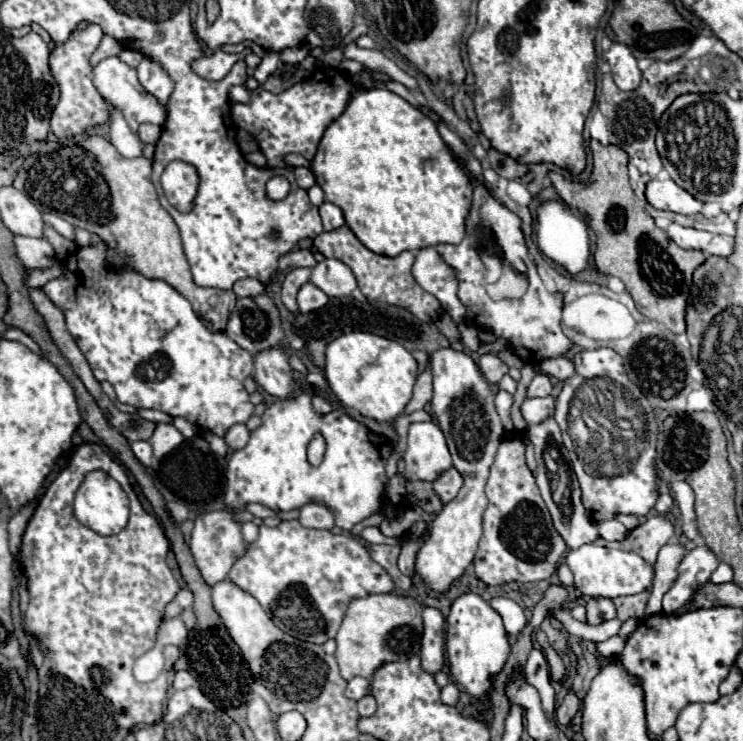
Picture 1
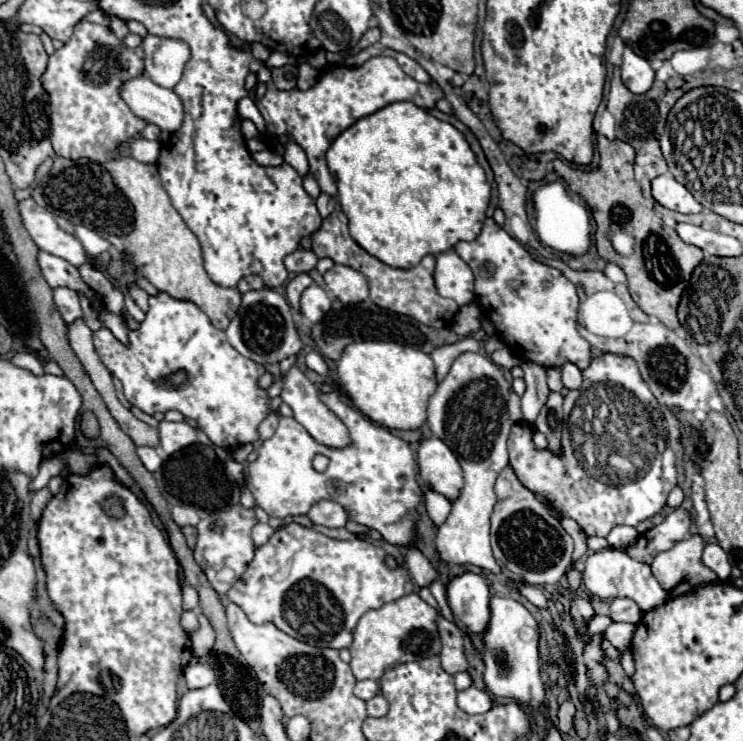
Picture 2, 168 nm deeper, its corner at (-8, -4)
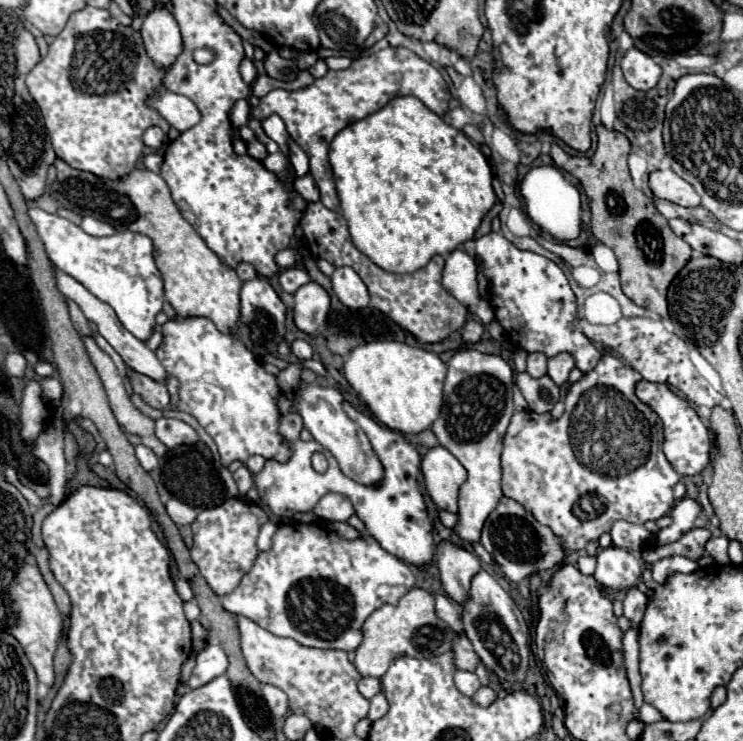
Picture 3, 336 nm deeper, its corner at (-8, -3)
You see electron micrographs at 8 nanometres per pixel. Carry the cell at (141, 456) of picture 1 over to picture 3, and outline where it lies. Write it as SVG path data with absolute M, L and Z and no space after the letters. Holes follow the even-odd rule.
M137 445L135 451L137 451L137 459L139 459L139 463L141 463L141 467L143 467L145 471L153 471L153 469L159 465L157 455L155 455L149 447L145 447L145 445Z

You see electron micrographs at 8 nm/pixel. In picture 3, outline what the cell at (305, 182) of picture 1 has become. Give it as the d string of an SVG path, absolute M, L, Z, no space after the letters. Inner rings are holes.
M271 115L271 117L267 117L261 125L265 127L265 133L279 145L281 153L283 153L283 155L289 155L289 139L291 139L291 137L289 137L289 133L287 133L287 129L285 129L283 119L277 117L277 115Z

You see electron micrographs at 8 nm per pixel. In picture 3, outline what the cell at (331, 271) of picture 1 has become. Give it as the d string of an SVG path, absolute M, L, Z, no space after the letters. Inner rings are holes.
M337 267L331 275L331 285L339 301L349 309L363 309L369 305L369 291L355 269Z

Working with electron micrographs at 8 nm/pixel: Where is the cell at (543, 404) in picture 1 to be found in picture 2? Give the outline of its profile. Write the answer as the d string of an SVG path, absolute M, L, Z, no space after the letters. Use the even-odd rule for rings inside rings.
M523 362L521 368L525 370L525 382L527 390L521 396L521 408L523 408L523 420L535 422L539 410L545 406L545 400L549 396L547 388L547 374L545 368L533 362Z

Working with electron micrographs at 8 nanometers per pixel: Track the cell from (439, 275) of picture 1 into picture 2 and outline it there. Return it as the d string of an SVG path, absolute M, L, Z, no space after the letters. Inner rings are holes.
M447 250L437 256L435 286L441 296L455 300L459 306L465 306L475 300L473 282L473 270L457 256L455 250Z

